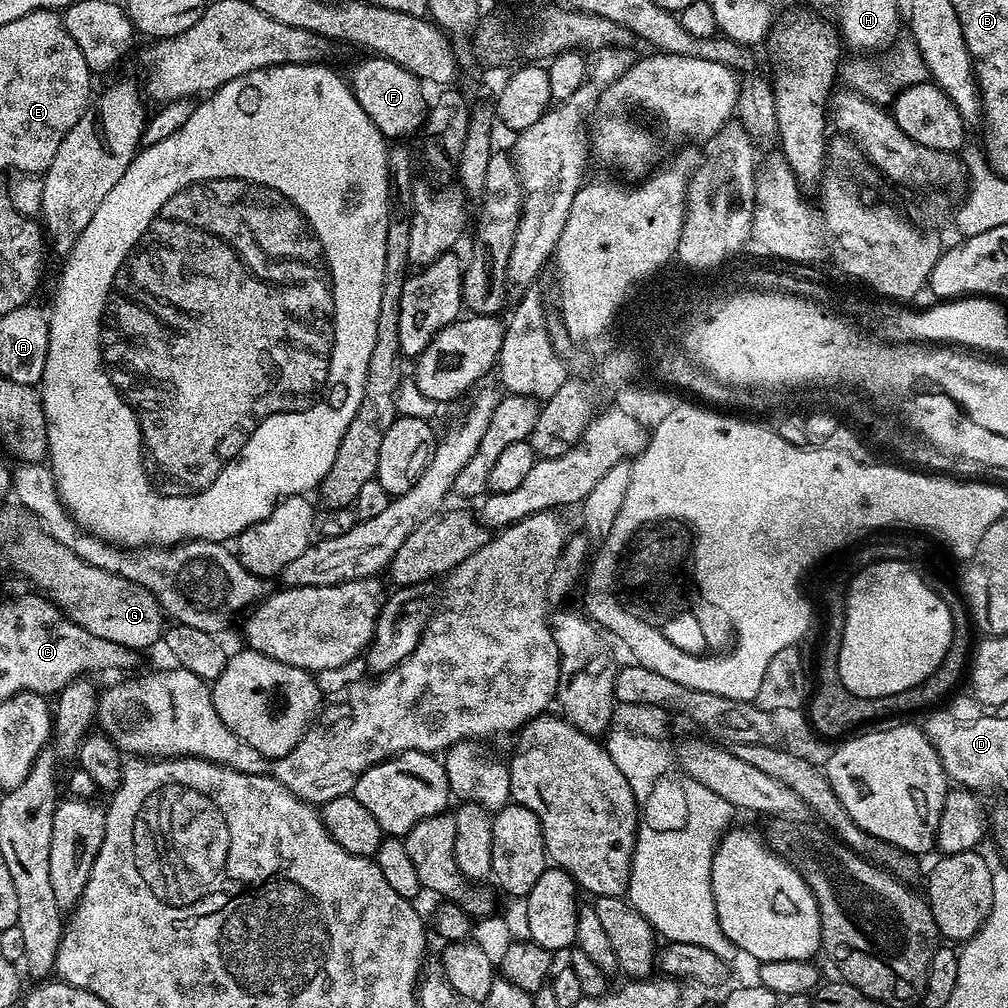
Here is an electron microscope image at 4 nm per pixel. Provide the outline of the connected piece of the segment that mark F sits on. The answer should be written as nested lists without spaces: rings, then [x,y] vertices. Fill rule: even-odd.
[[[372,54],[366,59],[369,60],[358,61],[352,68],[352,76],[350,75],[352,93],[354,98],[358,98],[358,106],[362,106],[362,110],[366,110],[366,118],[370,118],[370,122],[374,122],[374,126],[378,126],[378,130],[386,138],[412,136],[419,128],[421,131],[425,127],[426,113],[430,107],[429,101],[427,99],[424,101],[425,85],[413,72],[390,62],[384,56]]]

